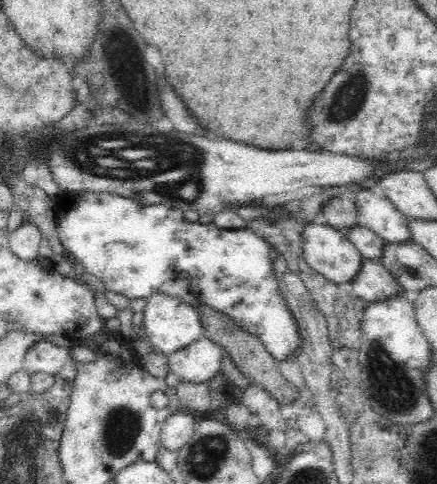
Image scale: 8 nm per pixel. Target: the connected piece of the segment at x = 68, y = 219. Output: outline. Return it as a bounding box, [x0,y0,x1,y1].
[55,190,300,362]

